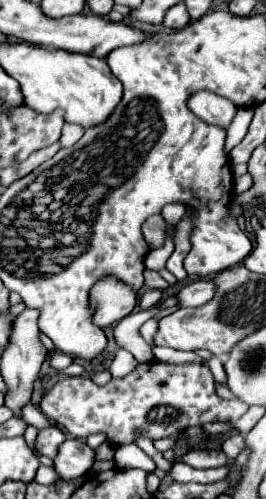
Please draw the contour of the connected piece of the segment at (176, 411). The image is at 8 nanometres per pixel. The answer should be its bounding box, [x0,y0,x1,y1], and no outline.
[39,361,249,445]

